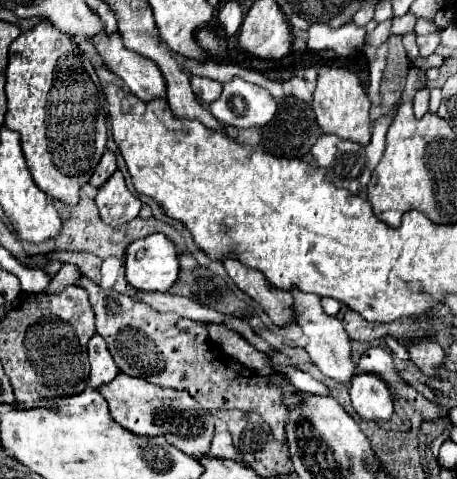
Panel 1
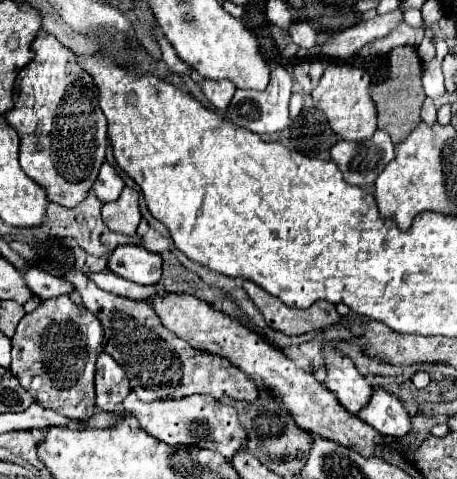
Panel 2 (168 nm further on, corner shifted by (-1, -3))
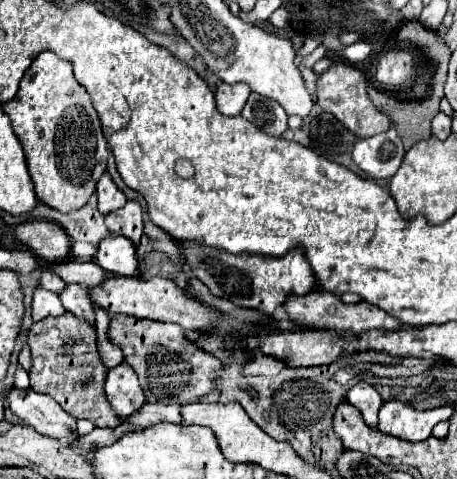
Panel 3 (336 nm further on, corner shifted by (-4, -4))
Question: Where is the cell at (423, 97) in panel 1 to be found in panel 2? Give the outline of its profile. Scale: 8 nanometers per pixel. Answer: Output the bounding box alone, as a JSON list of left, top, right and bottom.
[421,99,437,125]

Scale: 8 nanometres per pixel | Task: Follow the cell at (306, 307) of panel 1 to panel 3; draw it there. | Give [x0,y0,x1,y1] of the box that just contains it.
[346,382,382,428]

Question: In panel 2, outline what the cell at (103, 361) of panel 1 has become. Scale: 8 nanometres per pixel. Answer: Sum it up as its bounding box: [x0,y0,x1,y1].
[95,353,131,411]

